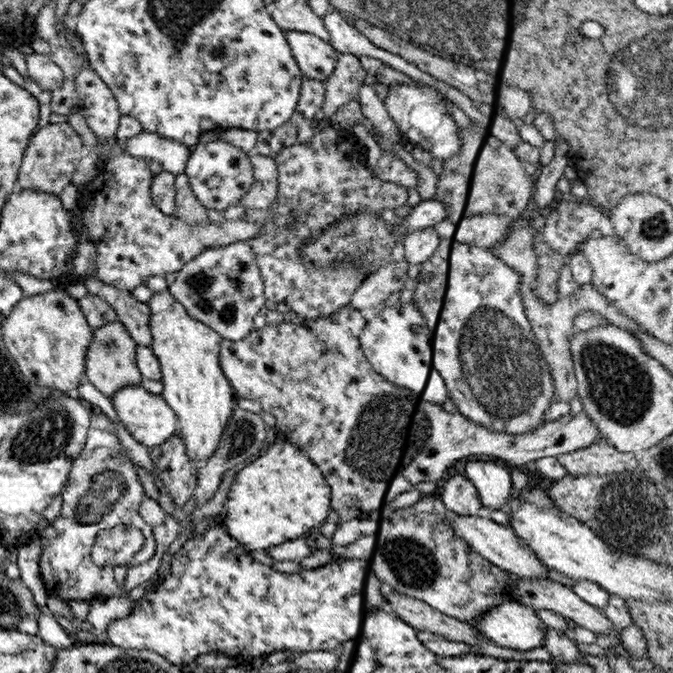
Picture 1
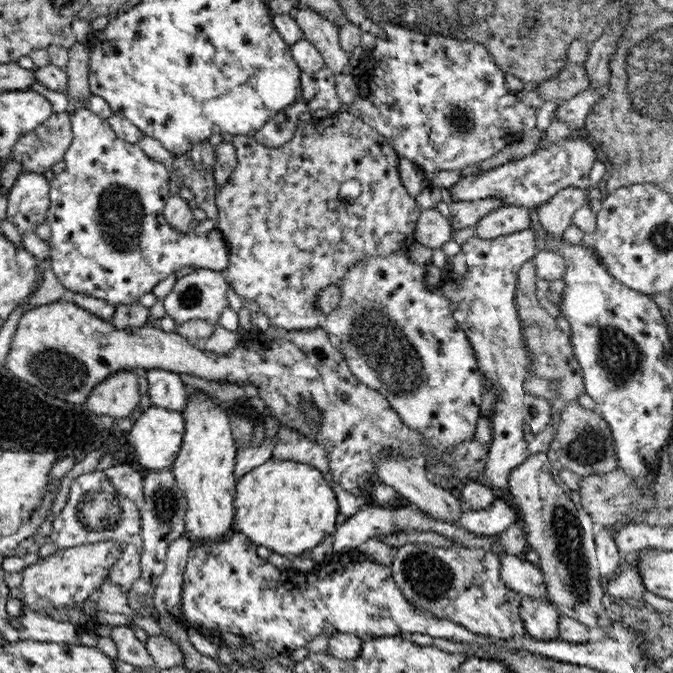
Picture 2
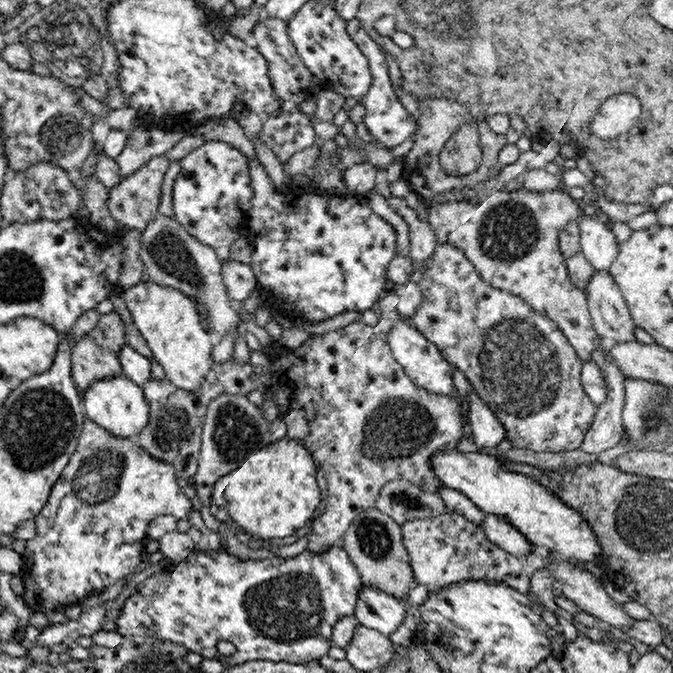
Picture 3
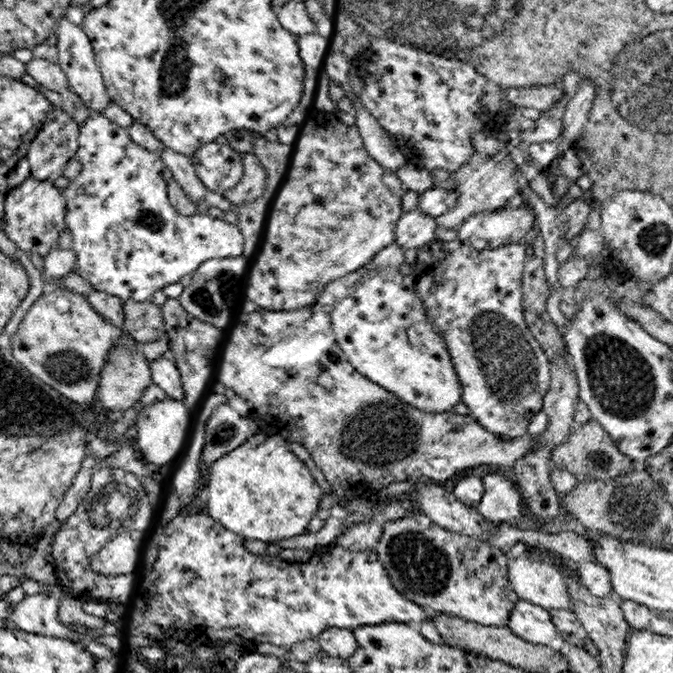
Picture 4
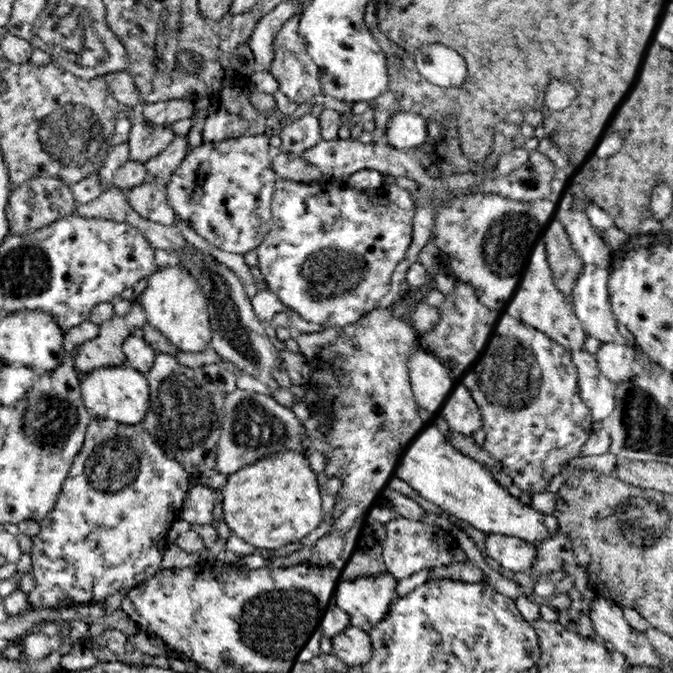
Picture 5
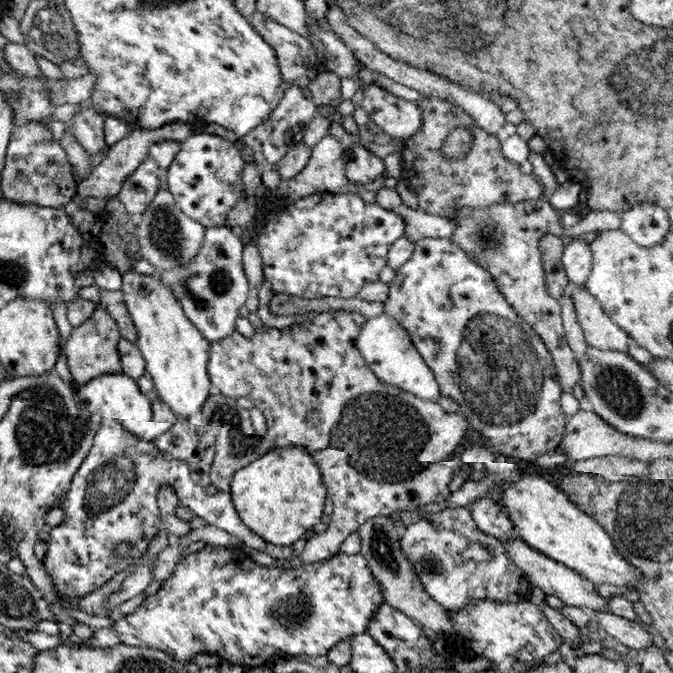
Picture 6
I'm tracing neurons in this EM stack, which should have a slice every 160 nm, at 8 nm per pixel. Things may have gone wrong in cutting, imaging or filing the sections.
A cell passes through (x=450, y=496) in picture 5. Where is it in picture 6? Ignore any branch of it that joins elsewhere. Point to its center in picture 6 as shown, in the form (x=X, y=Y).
(x=543, y=518)

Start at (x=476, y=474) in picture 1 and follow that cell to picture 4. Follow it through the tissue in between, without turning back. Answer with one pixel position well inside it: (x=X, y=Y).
(x=501, y=503)

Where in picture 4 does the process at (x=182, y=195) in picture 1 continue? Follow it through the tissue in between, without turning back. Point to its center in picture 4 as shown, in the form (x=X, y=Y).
(x=180, y=166)

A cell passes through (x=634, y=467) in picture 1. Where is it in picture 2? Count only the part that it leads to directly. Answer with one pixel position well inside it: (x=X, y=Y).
(x=583, y=443)

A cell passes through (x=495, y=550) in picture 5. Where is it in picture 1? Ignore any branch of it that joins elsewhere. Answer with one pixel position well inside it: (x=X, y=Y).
(x=457, y=495)

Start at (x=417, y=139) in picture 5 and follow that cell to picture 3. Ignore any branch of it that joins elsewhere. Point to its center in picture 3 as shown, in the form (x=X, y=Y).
(x=386, y=119)

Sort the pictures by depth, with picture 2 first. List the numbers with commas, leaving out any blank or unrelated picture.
2, 4, 1, 6, 3, 5

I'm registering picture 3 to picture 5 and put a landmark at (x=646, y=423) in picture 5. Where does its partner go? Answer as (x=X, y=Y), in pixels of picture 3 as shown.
(x=656, y=417)

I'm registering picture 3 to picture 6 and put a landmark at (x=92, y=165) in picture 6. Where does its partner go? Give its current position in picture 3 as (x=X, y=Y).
(x=97, y=174)

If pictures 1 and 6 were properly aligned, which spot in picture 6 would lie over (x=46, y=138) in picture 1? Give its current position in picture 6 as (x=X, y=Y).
(x=30, y=136)

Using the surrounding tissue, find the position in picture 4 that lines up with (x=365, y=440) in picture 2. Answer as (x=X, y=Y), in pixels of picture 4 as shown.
(x=352, y=428)

